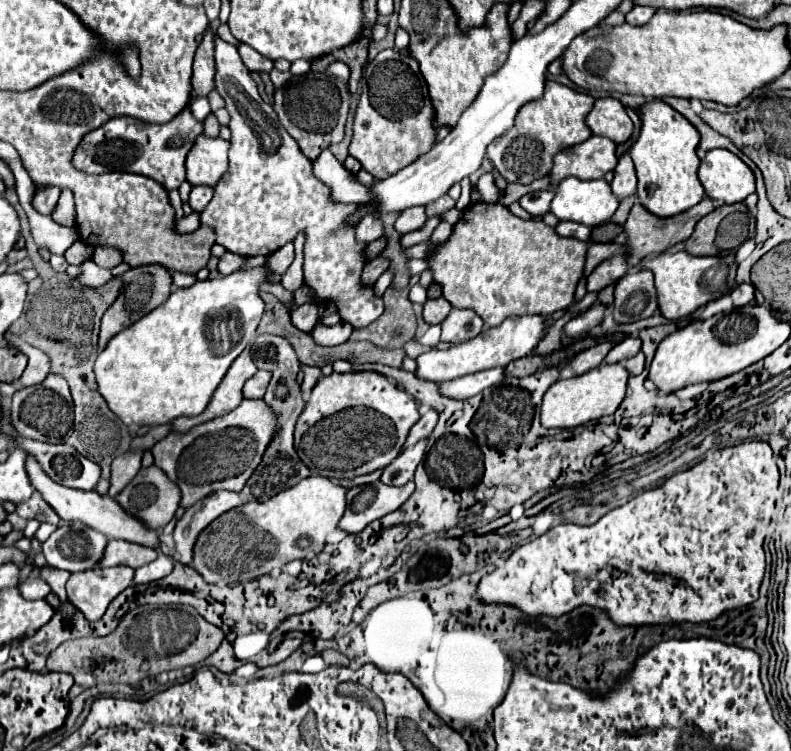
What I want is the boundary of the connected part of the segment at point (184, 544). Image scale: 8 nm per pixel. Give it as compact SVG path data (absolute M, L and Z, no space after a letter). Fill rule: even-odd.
M216 491L208 497L204 497L194 507L188 507L184 511L184 515L178 519L176 529L174 529L176 551L180 555L182 565L192 563L192 549L194 549L194 543L196 543L198 535L202 533L202 529L206 529L216 517L220 517L222 513L226 513L238 505L242 505L242 499L238 493Z

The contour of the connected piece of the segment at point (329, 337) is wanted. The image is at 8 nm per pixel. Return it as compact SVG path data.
M336 323L332 327L316 325L312 329L312 339L318 345L340 345L350 337L350 333L352 333L352 327L348 327L348 323Z

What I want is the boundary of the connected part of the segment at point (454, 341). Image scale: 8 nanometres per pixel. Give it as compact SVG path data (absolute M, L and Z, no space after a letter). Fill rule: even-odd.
M452 309L450 315L442 321L440 339L450 345L460 345L474 339L482 331L482 319L468 309Z

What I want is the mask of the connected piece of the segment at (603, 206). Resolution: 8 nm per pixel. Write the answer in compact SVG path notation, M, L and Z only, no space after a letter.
M568 177L556 187L556 197L550 211L560 221L598 227L610 221L618 209L618 203L618 197L612 193L610 185L604 179L580 181Z

